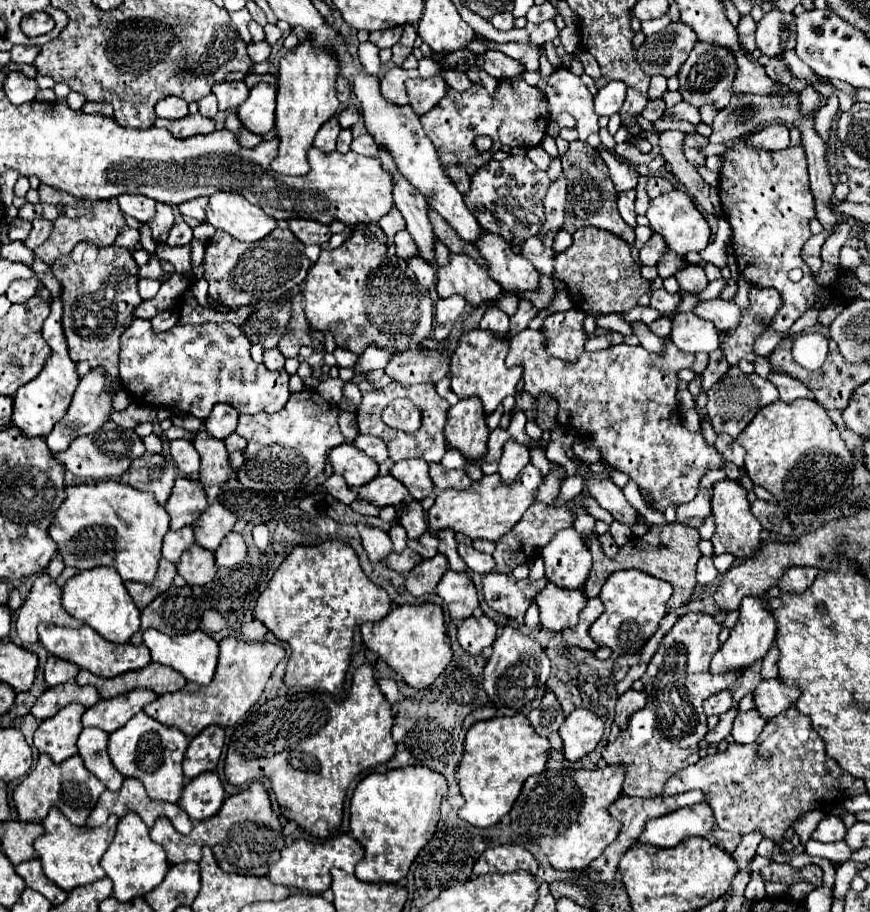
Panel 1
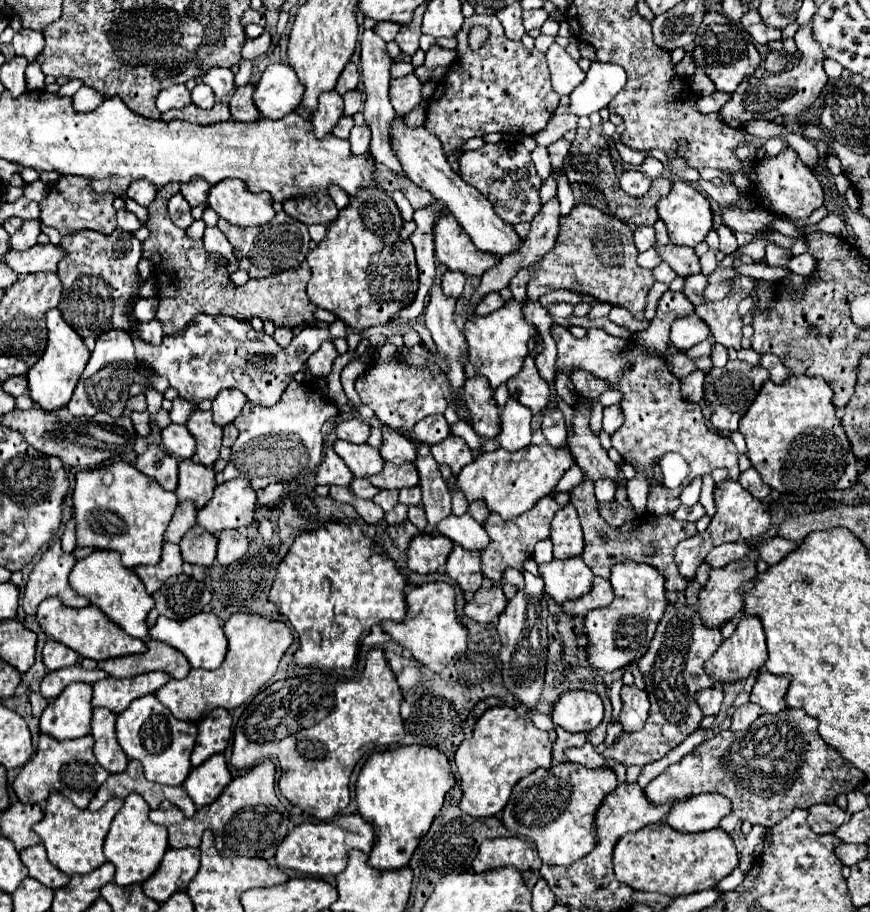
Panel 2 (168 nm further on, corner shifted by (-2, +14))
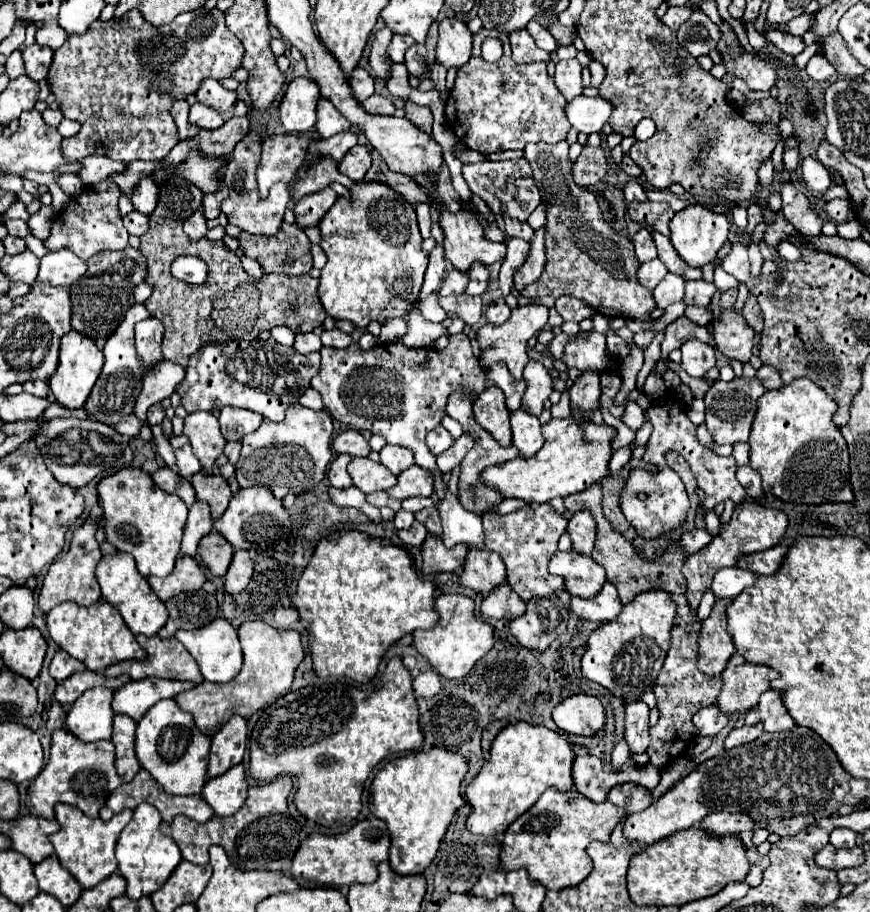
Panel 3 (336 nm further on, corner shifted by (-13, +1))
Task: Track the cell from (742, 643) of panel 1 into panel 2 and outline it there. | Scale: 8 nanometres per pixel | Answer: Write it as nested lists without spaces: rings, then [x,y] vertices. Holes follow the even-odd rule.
[[[743,614],[743,620],[741,624],[737,626],[735,634],[725,640],[717,652],[713,654],[713,658],[709,658],[705,662],[705,672],[711,680],[715,682],[721,682],[721,684],[735,684],[739,680],[745,680],[753,674],[757,674],[763,666],[765,666],[765,660],[767,660],[767,646],[765,646],[765,634],[763,634],[763,626],[759,622],[759,618],[755,616],[745,616]]]

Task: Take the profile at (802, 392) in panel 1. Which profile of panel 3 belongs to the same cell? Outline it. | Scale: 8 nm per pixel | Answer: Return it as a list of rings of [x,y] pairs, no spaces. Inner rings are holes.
[[[768,365],[760,367],[760,369],[758,369],[758,373],[756,373],[756,377],[762,381],[762,385],[764,385],[766,389],[780,389],[780,387],[782,387],[780,373],[778,373],[776,369],[768,367]]]

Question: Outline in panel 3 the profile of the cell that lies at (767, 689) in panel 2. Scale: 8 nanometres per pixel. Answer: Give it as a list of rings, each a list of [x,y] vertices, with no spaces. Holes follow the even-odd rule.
[[[770,689],[770,691],[766,691],[766,693],[760,697],[758,709],[760,709],[762,725],[764,725],[764,729],[770,731],[770,733],[788,731],[788,729],[792,729],[792,727],[796,725],[794,719],[790,717],[790,713],[788,713],[786,707],[784,707],[782,693],[776,691],[776,689]]]

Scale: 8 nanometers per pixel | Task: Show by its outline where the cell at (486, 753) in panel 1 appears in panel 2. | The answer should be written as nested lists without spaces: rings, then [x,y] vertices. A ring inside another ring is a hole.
[[[509,706],[489,708],[475,724],[473,738],[463,740],[457,748],[453,762],[457,766],[463,798],[459,808],[475,818],[495,816],[505,808],[511,798],[511,790],[519,778],[529,776],[535,768],[549,768],[553,760],[555,730],[539,730],[529,716],[519,714]]]

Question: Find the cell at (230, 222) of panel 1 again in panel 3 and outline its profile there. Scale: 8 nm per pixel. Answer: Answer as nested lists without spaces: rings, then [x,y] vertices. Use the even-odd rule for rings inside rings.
[[[256,125],[254,129],[250,129],[250,133],[236,145],[236,149],[232,151],[232,159],[230,165],[224,171],[224,181],[230,187],[230,195],[228,199],[222,203],[222,213],[228,217],[230,225],[240,227],[246,233],[252,235],[276,235],[280,231],[282,225],[282,215],[286,211],[286,205],[290,201],[290,193],[286,189],[286,185],[276,183],[270,189],[270,195],[266,199],[258,197],[258,189],[256,189],[256,165],[258,165],[258,157],[260,157],[260,139],[262,139],[262,131],[264,125]]]

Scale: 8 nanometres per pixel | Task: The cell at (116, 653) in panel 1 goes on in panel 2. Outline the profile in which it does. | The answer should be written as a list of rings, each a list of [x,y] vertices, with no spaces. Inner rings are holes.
[[[47,598],[39,604],[35,616],[37,616],[37,622],[41,624],[41,630],[49,638],[69,646],[71,650],[75,650],[83,658],[107,660],[107,658],[117,658],[117,656],[127,656],[127,654],[141,654],[141,652],[147,650],[143,640],[129,636],[123,628],[119,628],[115,622],[111,622],[93,604],[75,610],[75,608],[69,608],[69,606],[61,604],[61,600],[57,600],[57,598]]]

